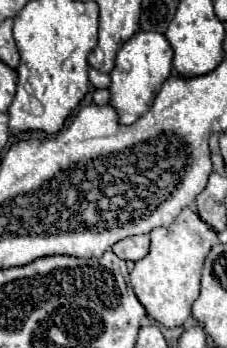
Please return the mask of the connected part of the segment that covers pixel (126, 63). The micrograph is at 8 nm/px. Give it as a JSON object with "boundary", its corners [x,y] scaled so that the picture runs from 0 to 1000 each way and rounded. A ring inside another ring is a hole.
{"boundary":[[[604,92],[533,132],[507,167],[507,195],[480,213],[480,299],[507,310],[533,362],[595,356],[665,310],[709,241],[753,218],[753,172],[762,144],[700,92]]]}

